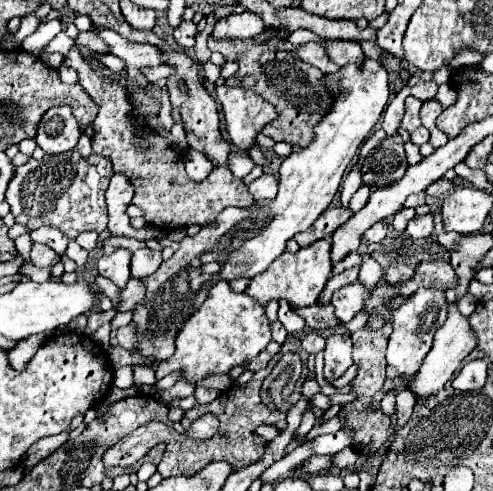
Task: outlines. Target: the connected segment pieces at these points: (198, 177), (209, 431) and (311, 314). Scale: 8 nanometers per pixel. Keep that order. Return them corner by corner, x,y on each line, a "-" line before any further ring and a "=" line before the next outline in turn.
188,150
184,156
184,162
186,162
186,172
188,172
190,180
194,180
194,182
202,182
214,170
214,164
208,162
208,156
204,152
=
205,414
192,423
187,430
187,435
206,441
217,432
219,424
218,419
213,414
=
312,304
312,306
306,306
306,308
294,308
296,314
300,314
308,328
322,334
322,336
328,336
336,326
338,326
338,320
334,316
334,306
332,304

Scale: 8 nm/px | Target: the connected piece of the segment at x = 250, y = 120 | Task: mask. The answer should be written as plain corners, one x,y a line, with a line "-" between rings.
224,84
216,86
216,96
224,110
230,142
240,152
248,152
256,144
256,136
262,128
278,118
274,106
248,88
232,88

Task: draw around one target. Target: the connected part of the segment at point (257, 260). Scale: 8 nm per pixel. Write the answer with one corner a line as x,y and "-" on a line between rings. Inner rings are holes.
370,58
364,60
364,66
356,66
356,64
342,66
336,74
328,74
326,82
328,84
324,86
328,86
334,102
328,114
314,128
316,138
306,148
292,152
282,162
280,178
278,178
278,196
268,202
256,202
254,206
248,206
248,208
228,208
220,212
220,218
212,226
202,228
196,236
186,236
180,242
180,250
174,252
170,260
162,262
156,274
144,278
146,304
136,306
134,310
134,322
138,324
138,334
140,334
140,346
136,350
138,354
150,356
148,300
156,296
160,290
164,290
166,282
176,280
190,266
194,258
200,256
202,286
198,290
192,288
190,298
192,298
192,304
202,304
204,296
208,296
208,290
218,280
254,278
256,274
264,272
276,260
276,256
280,256
286,250
286,242
294,234
308,230
314,224
314,220
330,206
330,202
334,200
334,194
338,192
340,180
344,178
348,170
350,160
356,156
356,150
368,138
382,110
386,108
390,90
388,90
388,72
384,70
380,62
-
208,262
220,262
220,270
214,274
208,274
208,268
204,268

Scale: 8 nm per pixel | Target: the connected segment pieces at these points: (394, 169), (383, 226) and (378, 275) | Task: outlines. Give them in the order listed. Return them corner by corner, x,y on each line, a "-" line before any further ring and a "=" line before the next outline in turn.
400,134
386,136
378,148
374,148
362,164
362,180
388,186
404,176
408,164
=
380,220
380,222
372,224
372,226
364,232
364,238
370,240
370,242
380,242
380,240
384,240
386,230
388,230
388,222
386,222
386,220
=
366,258
362,262
362,270
360,270
360,282
364,282
368,286
368,290
372,290
380,280
382,280
382,266
374,260
374,258

